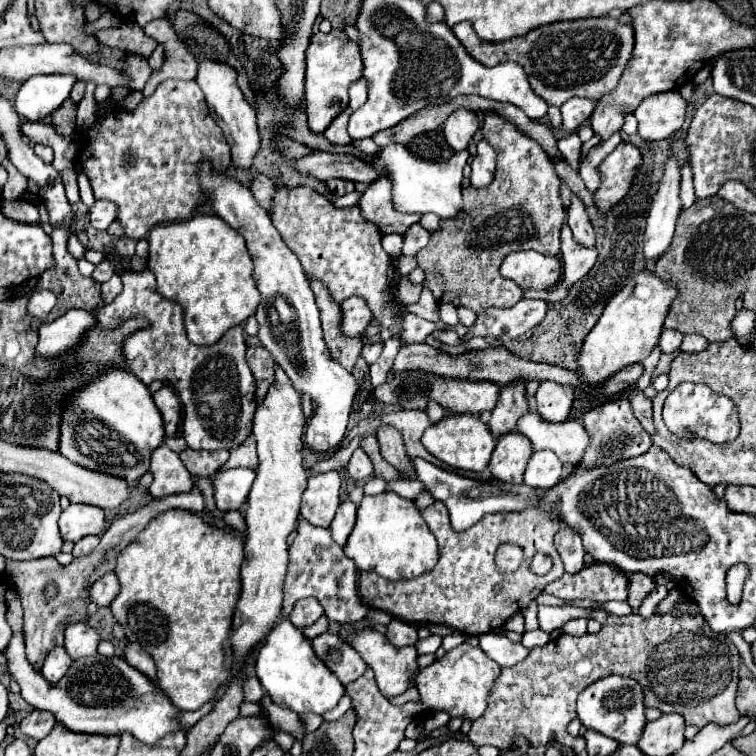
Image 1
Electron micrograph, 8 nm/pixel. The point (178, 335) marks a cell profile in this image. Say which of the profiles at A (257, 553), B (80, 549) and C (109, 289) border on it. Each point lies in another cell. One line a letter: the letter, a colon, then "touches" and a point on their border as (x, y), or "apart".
A: touches (252, 420)
B: apart
C: touches (119, 292)

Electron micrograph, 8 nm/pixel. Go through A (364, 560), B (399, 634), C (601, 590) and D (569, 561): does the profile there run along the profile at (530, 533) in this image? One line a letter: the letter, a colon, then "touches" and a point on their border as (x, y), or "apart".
A: touches (418, 575)
B: touches (405, 621)
C: touches (553, 581)
D: touches (557, 550)

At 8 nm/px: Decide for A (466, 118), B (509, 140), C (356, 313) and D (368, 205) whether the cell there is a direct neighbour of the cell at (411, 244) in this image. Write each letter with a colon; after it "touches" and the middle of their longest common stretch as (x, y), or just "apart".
A: apart
B: touches (426, 245)
C: apart
D: touches (409, 226)

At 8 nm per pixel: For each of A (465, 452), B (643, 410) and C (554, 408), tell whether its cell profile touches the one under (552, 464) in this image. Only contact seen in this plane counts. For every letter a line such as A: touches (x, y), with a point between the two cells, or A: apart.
A: apart
B: apart
C: apart

